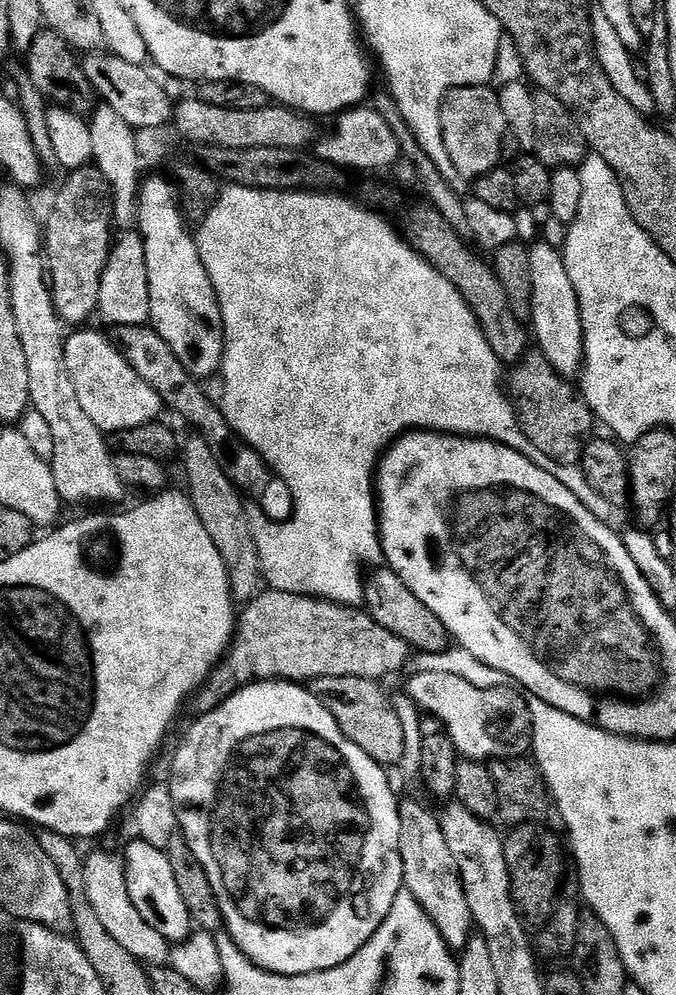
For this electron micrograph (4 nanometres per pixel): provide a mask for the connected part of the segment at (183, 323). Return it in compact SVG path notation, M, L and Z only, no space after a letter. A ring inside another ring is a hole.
M152 176L143 181L140 186L138 195L138 231L144 249L146 250L146 278L150 278L150 314L152 319L150 321L151 327L155 328L157 334L162 338L162 342L166 342L166 346L170 346L170 350L174 350L174 358L178 358L178 362L182 362L182 366L188 371L193 378L201 378L200 376L216 376L220 370L220 364L224 361L224 323L222 322L222 310L220 303L216 297L214 286L210 282L210 278L206 274L206 266L200 257L200 251L196 245L195 235L190 231L190 224L185 219L184 210L182 207L181 194L178 191L177 185L173 183L167 176Z

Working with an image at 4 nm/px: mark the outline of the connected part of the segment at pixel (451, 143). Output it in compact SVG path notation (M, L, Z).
M488 86L454 89L445 94L441 103L442 138L445 139L446 150L450 153L454 166L458 166L461 177L468 182L475 182L501 163L500 143L503 142L504 136L509 135L508 123L502 114L500 97L491 90L492 88Z

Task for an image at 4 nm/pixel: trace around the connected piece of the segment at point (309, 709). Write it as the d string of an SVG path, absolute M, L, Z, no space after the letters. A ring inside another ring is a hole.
M262 680L257 683L246 686L240 692L235 692L231 696L221 699L217 708L210 713L201 715L196 725L189 730L184 736L184 741L180 744L180 749L176 752L176 757L172 760L172 780L170 779L170 787L173 794L174 806L177 812L177 822L179 831L182 833L185 842L190 846L190 850L194 852L194 857L198 858L201 863L202 870L205 871L206 878L209 879L210 886L213 888L213 894L216 896L217 906L223 916L223 927L232 935L232 940L242 951L248 956L251 952L256 952L256 957L252 960L262 970L273 972L274 974L282 974L283 976L303 976L306 972L321 972L322 970L330 970L334 966L338 966L342 962L348 960L348 952L358 954L358 950L362 950L362 946L366 946L366 942L370 942L370 938L378 930L378 926L382 926L382 922L386 918L386 914L390 914L390 906L394 906L394 898L398 898L398 894L405 891L402 856L399 853L399 826L400 826L400 805L401 801L396 800L396 792L392 789L392 784L388 781L385 765L374 762L374 758L370 758L370 754L366 754L366 750L356 747L350 742L350 738L346 738L346 734L342 734L342 730L338 726L338 722L334 722L334 714L330 714L330 710L326 710L326 706L322 706L322 702L307 687L301 686L296 682L287 680ZM294 956L308 956L308 960L314 961L314 964L296 964Z

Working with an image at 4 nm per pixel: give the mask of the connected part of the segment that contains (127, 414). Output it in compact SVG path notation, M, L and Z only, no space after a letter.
M76 330L64 341L66 366L69 367L70 379L74 391L78 394L82 409L105 434L117 432L123 434L132 428L142 428L157 419L162 409L160 395L126 362L119 348L111 339L100 332Z

